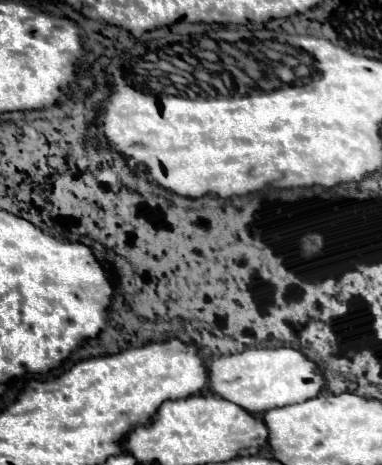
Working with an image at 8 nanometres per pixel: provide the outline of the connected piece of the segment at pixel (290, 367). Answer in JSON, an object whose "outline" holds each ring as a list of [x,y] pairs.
{"outline":[[[263,348],[209,360],[209,388],[205,392],[231,400],[253,414],[263,414],[273,408],[317,398],[323,390],[325,378],[319,366],[303,352],[295,348]]]}

